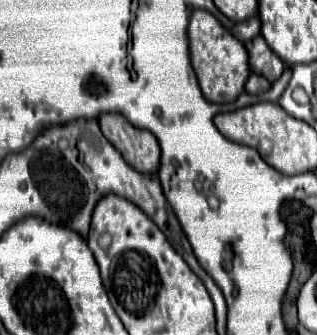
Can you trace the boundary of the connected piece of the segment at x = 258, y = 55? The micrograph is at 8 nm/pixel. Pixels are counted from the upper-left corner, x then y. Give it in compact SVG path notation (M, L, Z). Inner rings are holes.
M256 36L246 44L246 50L250 54L250 70L264 76L266 80L274 82L284 72L284 62L268 48L266 40L262 36Z

